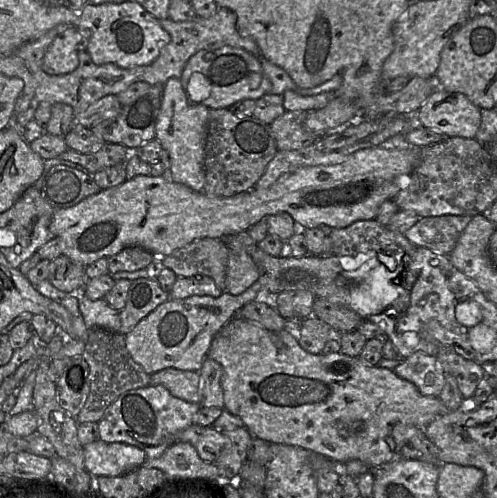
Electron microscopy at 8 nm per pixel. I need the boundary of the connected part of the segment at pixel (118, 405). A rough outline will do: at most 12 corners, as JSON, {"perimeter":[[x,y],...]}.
{"perimeter":[[163,385],[121,394],[99,439],[161,456],[202,407]]}

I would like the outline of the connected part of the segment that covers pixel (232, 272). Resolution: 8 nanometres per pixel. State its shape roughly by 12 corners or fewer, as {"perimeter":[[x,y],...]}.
{"perimeter":[[229,251],[225,290],[239,295],[260,277],[245,251]]}

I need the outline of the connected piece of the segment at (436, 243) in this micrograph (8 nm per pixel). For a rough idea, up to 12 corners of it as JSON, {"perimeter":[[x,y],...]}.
{"perimeter":[[423,217],[404,235],[449,256],[472,217]]}

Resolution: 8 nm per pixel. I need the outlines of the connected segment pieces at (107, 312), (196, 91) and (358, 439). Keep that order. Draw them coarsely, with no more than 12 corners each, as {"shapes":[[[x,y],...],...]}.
{"shapes":[[[78,288],[79,309],[88,329],[120,332],[119,311]],[[232,46],[198,51],[179,79],[209,109],[272,87],[259,60]],[[235,316],[207,357],[252,437],[401,457],[448,413],[392,370]]]}

